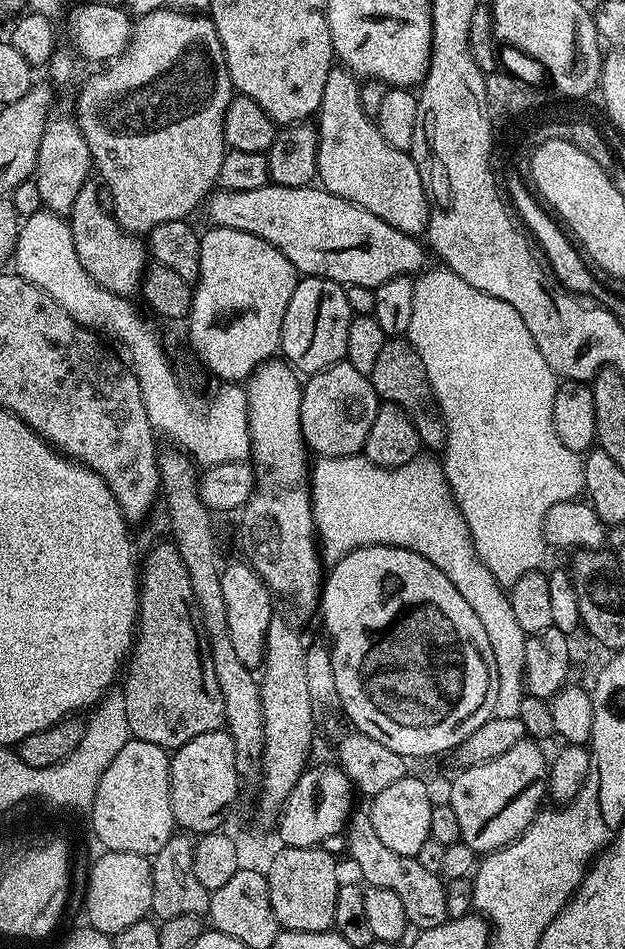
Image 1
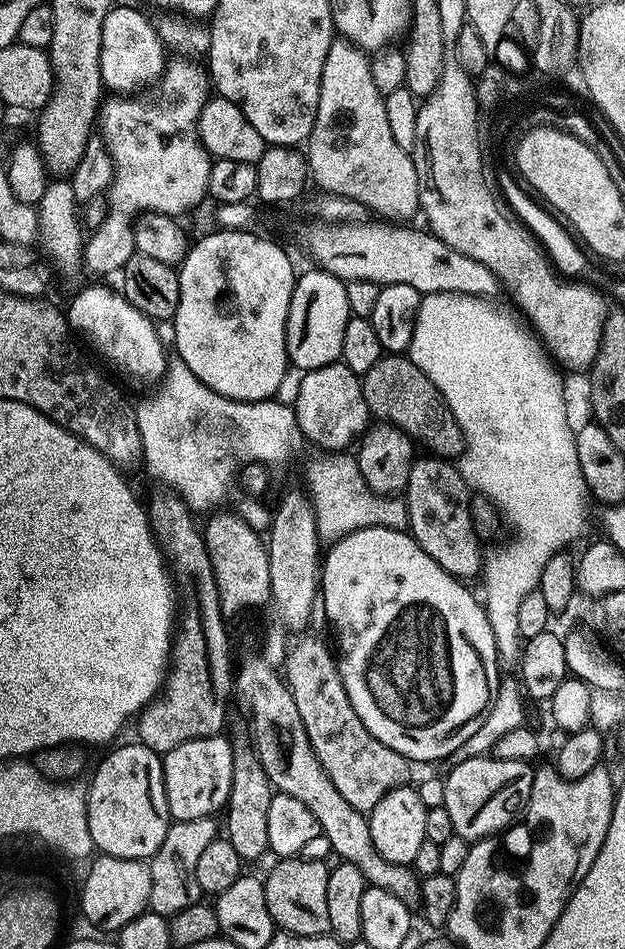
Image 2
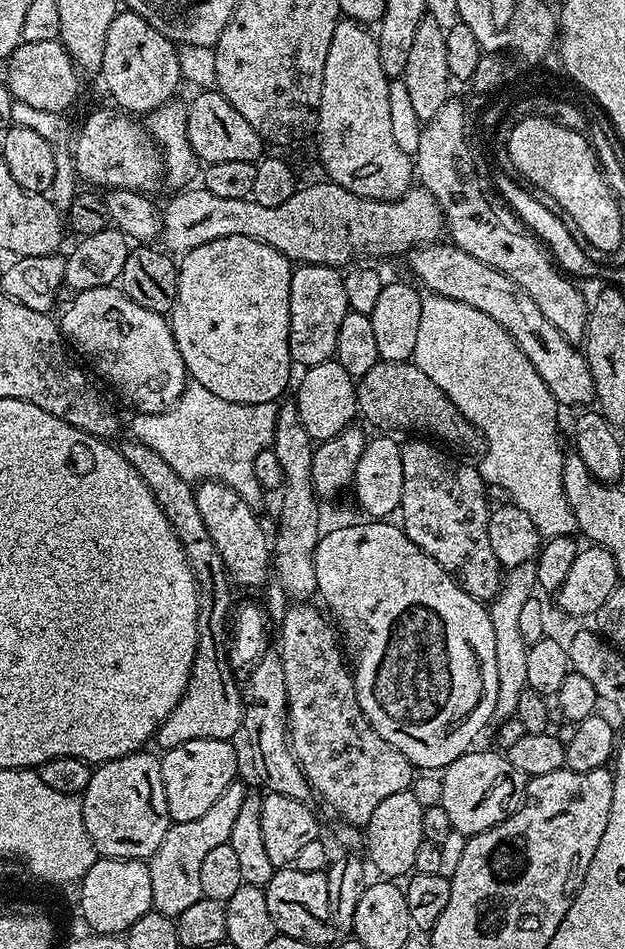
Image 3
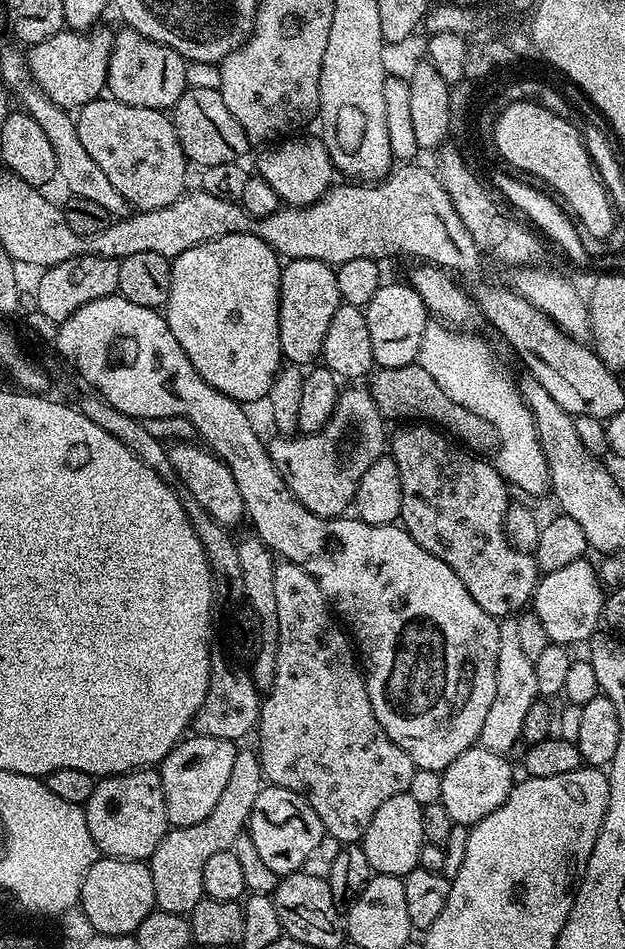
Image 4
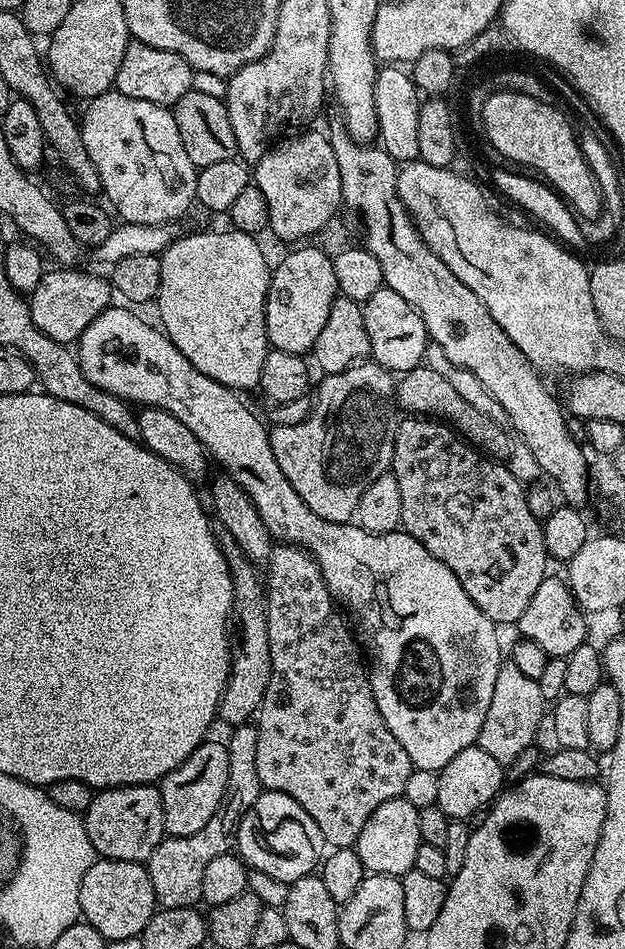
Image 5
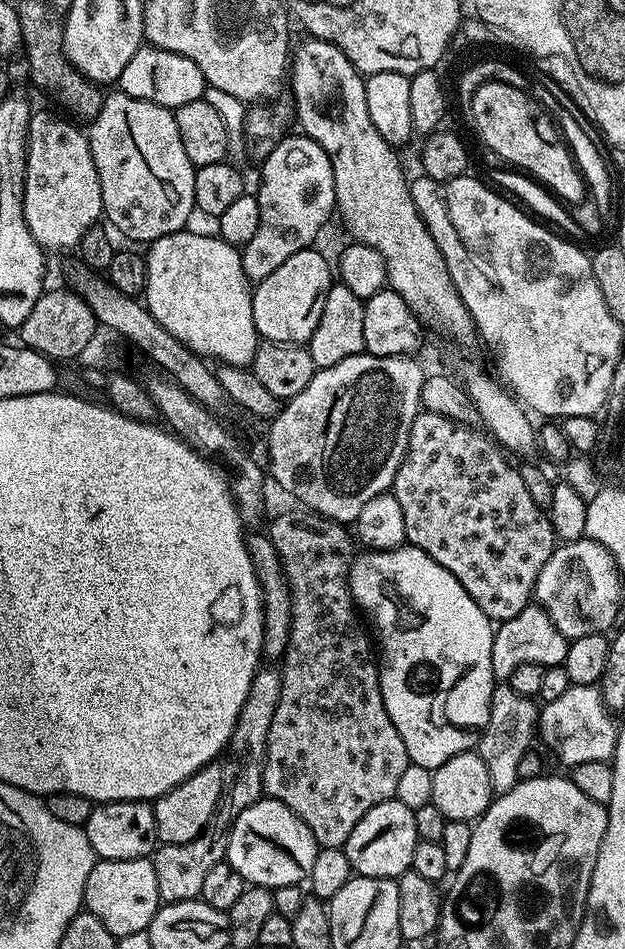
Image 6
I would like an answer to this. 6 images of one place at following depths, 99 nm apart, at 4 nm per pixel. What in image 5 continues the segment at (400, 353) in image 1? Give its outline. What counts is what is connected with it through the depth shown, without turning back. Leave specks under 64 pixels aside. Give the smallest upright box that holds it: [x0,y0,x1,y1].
[396,366,514,462]

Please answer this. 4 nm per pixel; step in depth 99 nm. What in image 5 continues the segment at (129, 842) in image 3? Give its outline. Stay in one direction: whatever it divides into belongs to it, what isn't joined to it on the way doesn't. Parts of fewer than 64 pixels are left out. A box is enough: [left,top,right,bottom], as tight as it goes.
[82,784,166,864]

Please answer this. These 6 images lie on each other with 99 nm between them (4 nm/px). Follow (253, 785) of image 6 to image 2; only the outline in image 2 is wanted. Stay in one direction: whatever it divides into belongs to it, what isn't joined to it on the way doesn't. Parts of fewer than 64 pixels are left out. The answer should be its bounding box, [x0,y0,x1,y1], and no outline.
[148,817,218,918]

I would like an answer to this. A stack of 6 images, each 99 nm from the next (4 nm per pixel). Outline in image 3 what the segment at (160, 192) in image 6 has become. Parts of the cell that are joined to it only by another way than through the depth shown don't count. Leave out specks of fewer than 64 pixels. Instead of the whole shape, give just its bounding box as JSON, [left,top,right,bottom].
[74,107,164,190]

